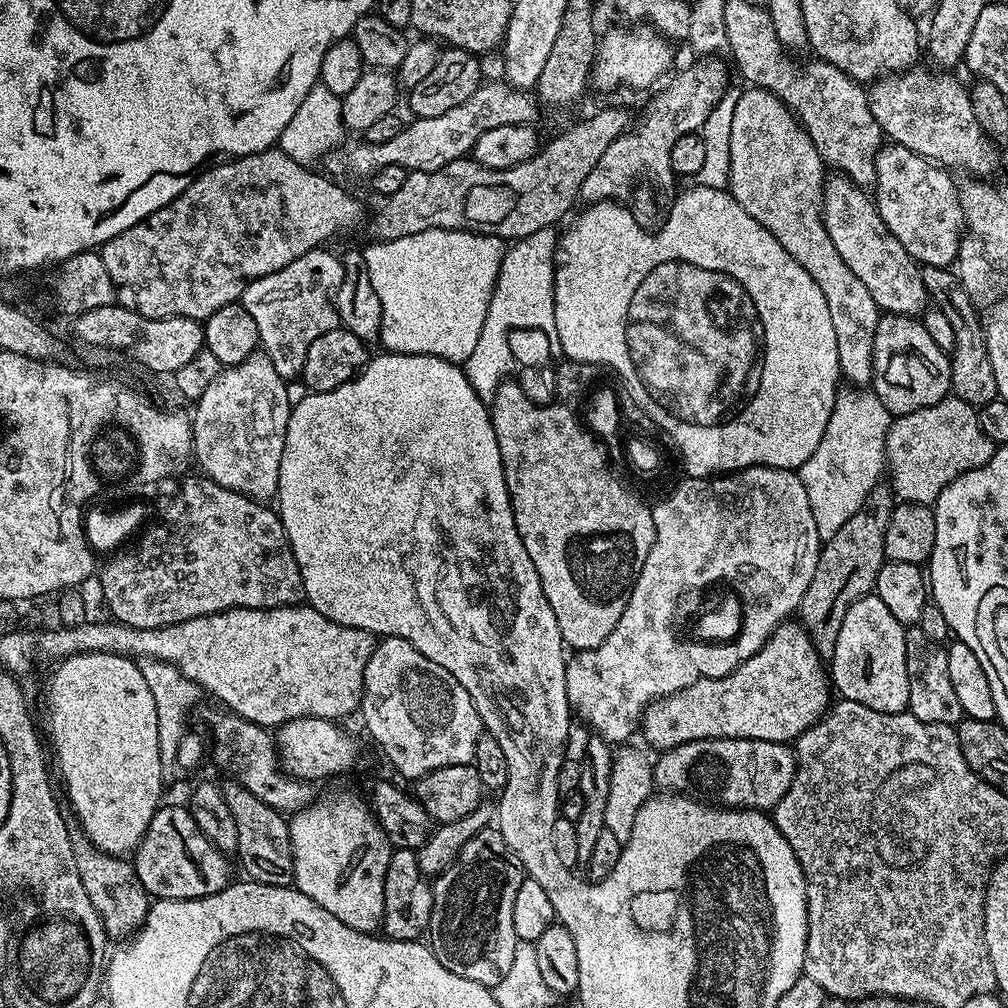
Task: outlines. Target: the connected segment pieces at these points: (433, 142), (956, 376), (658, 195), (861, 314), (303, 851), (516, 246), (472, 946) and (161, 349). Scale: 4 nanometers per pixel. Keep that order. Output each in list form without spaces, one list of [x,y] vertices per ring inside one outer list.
[[[484,82],[477,92],[462,102],[462,106],[446,110],[446,114],[438,114],[438,118],[413,119],[413,124],[405,123],[404,129],[390,138],[390,142],[359,142],[345,154],[344,164],[350,175],[364,178],[372,177],[378,170],[382,170],[382,166],[402,166],[409,172],[438,170],[450,162],[467,157],[478,138],[482,138],[486,130],[494,130],[494,126],[531,125],[536,116],[536,108],[538,109],[537,101],[527,91],[517,90],[504,82]]]
[[[925,267],[924,285],[928,291],[931,303],[939,308],[942,314],[950,321],[954,330],[954,350],[950,354],[952,362],[951,391],[960,400],[973,406],[983,406],[997,399],[998,382],[994,382],[994,370],[990,366],[990,354],[986,350],[984,325],[981,313],[970,302],[970,294],[962,286],[951,267]]]
[[[700,58],[697,64],[689,66],[685,72],[680,72],[676,77],[673,75],[667,81],[668,85],[653,98],[644,112],[640,121],[633,123],[629,131],[622,133],[610,146],[606,146],[606,154],[598,158],[598,166],[586,174],[586,182],[582,182],[579,199],[584,202],[598,200],[610,200],[630,209],[634,218],[649,230],[660,228],[668,217],[668,211],[672,209],[672,202],[678,195],[678,177],[670,166],[670,150],[678,138],[690,136],[701,131],[700,127],[712,116],[712,111],[720,104],[724,91],[728,88],[729,65],[720,58]]]
[[[751,86],[736,100],[732,108],[732,117],[728,120],[728,184],[727,191],[754,218],[754,222],[762,222],[778,242],[818,282],[818,290],[826,298],[826,306],[830,306],[830,318],[834,321],[834,334],[838,338],[838,362],[841,377],[852,386],[868,386],[872,382],[872,359],[874,358],[874,334],[881,318],[874,298],[870,298],[870,290],[862,286],[862,282],[854,275],[854,270],[842,262],[842,254],[834,250],[834,242],[830,242],[830,234],[826,234],[824,225],[824,182],[826,165],[818,154],[814,142],[806,134],[806,130],[796,119],[791,110],[774,94],[761,88]]]
[[[328,792],[321,800],[320,797],[313,799],[308,807],[288,820],[288,833],[294,862],[294,887],[306,894],[306,898],[318,902],[322,910],[334,914],[338,922],[346,922],[350,930],[375,933],[384,923],[386,866],[390,866],[394,849],[377,822],[369,801],[356,792]]]
[[[555,227],[526,234],[505,251],[502,266],[498,270],[496,285],[486,310],[486,322],[482,322],[482,334],[470,358],[462,367],[470,386],[485,402],[491,401],[501,383],[509,379],[514,365],[508,361],[508,348],[504,348],[504,332],[512,324],[540,324],[548,336],[552,336],[552,348],[560,348],[558,326],[554,326],[554,274],[556,273],[556,245],[558,232]]]
[[[485,830],[470,838],[456,861],[435,877],[426,940],[446,970],[491,989],[502,982],[502,977],[510,971],[510,962],[514,959],[517,942],[514,934],[514,898],[518,895],[518,886],[522,886],[525,879],[524,867],[518,862],[514,850],[506,846],[499,830]]]
[[[118,303],[98,306],[78,314],[72,321],[72,332],[92,348],[109,348],[112,352],[129,352],[138,363],[152,372],[174,374],[203,350],[204,326],[201,321],[175,316],[174,318],[146,318]]]

